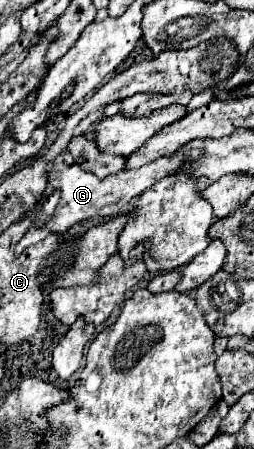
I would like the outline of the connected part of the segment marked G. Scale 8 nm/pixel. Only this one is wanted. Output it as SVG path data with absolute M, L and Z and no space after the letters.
M182 149L182 151L178 151L178 153L170 155L170 157L156 159L152 163L146 163L146 165L138 167L138 169L124 169L124 171L120 171L116 175L110 175L110 177L104 177L104 179L98 179L96 175L82 171L76 163L74 165L66 165L64 161L56 161L52 165L52 169L48 171L48 187L46 187L46 191L40 197L40 201L38 201L36 207L40 207L40 203L46 199L48 191L52 191L52 189L60 189L62 191L60 203L58 203L54 215L50 217L50 221L46 221L42 227L36 227L34 225L34 227L28 229L28 233L20 239L20 243L16 247L16 253L20 255L26 247L42 241L48 233L64 233L72 225L76 225L76 223L80 223L84 219L92 219L92 217L114 217L114 215L118 215L122 211L122 207L128 205L134 197L138 197L142 191L150 189L158 179L162 179L162 177L166 177L170 173L176 173L186 161L188 161L186 159L186 151Z

